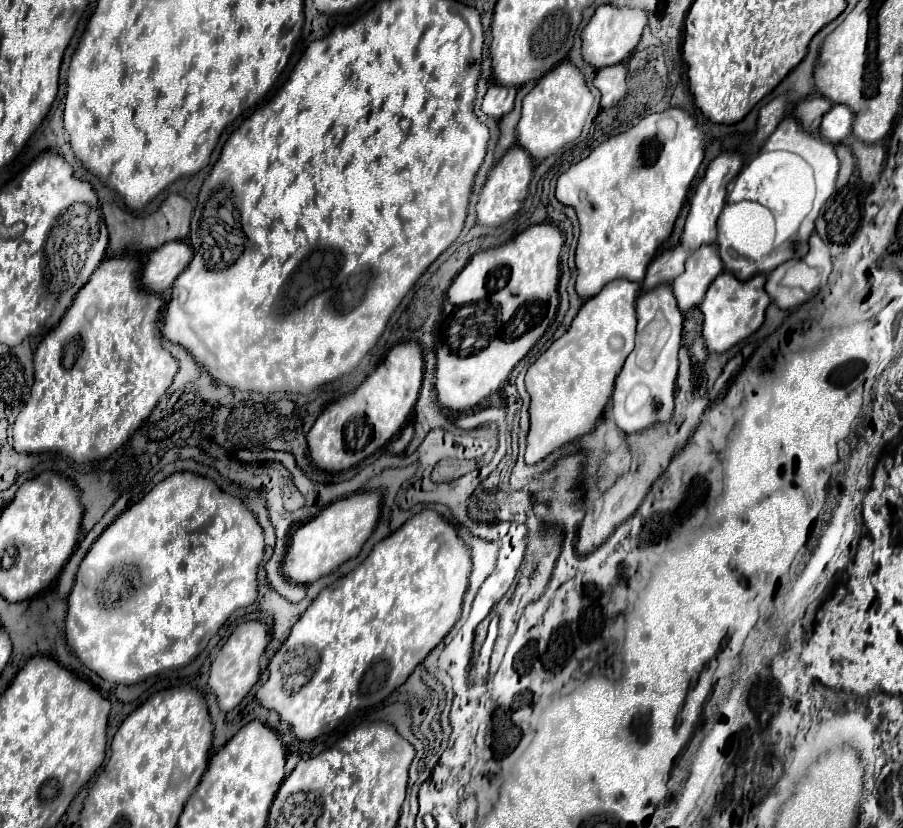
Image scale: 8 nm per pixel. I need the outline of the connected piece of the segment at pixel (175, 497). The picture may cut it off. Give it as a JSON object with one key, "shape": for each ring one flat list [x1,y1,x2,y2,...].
{"shape":[[178,472,162,482,158,482,140,502,136,502,132,508,122,512,92,544,92,552,84,558,84,564,80,564,80,572,76,574,76,584,68,596,68,614,66,614,66,642,70,650,80,658,84,666,88,666,92,672,100,674,110,684,138,684,146,680,148,676,154,676,162,670,188,666,210,642,210,638,220,630,220,626,240,608,248,608,256,602,258,596,258,566,264,556,264,534,262,526,258,524,254,512,250,510,246,500,240,500,232,494,222,492,214,480,192,474,192,472]]}

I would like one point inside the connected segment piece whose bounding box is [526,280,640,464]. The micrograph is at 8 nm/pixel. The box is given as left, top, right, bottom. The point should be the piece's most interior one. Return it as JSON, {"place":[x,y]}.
{"place":[571,382]}

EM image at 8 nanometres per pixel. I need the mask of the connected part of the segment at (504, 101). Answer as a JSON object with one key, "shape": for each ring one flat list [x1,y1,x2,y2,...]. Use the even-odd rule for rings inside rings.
{"shape":[[496,84,496,86,488,88,488,92,486,92,486,96,482,100,482,112,486,116,492,116,498,120,514,108,514,96,516,96,516,88]]}

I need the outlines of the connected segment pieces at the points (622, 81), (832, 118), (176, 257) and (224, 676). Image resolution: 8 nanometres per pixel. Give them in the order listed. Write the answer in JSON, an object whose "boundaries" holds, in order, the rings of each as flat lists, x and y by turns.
{"boundaries":[[[624,64,598,70,594,78,594,86,602,94,602,102,600,102,602,108,612,108,626,96,626,78,628,78,628,70]],[[844,104,832,106,832,110,824,116,820,124,820,136,836,146,850,136,852,124,854,124,854,112,848,106]],[[168,242,160,246,148,256,142,268,142,284,152,292,168,290,190,264,192,256,194,252,186,242]],[[242,622,238,628,230,634,226,644,220,648,216,660,212,662,210,668,210,688,218,696,218,706,224,712,234,710,242,698,250,692,250,688,258,682,260,678,260,658,266,652,266,646,270,644,272,634,270,628,262,622]]]}

